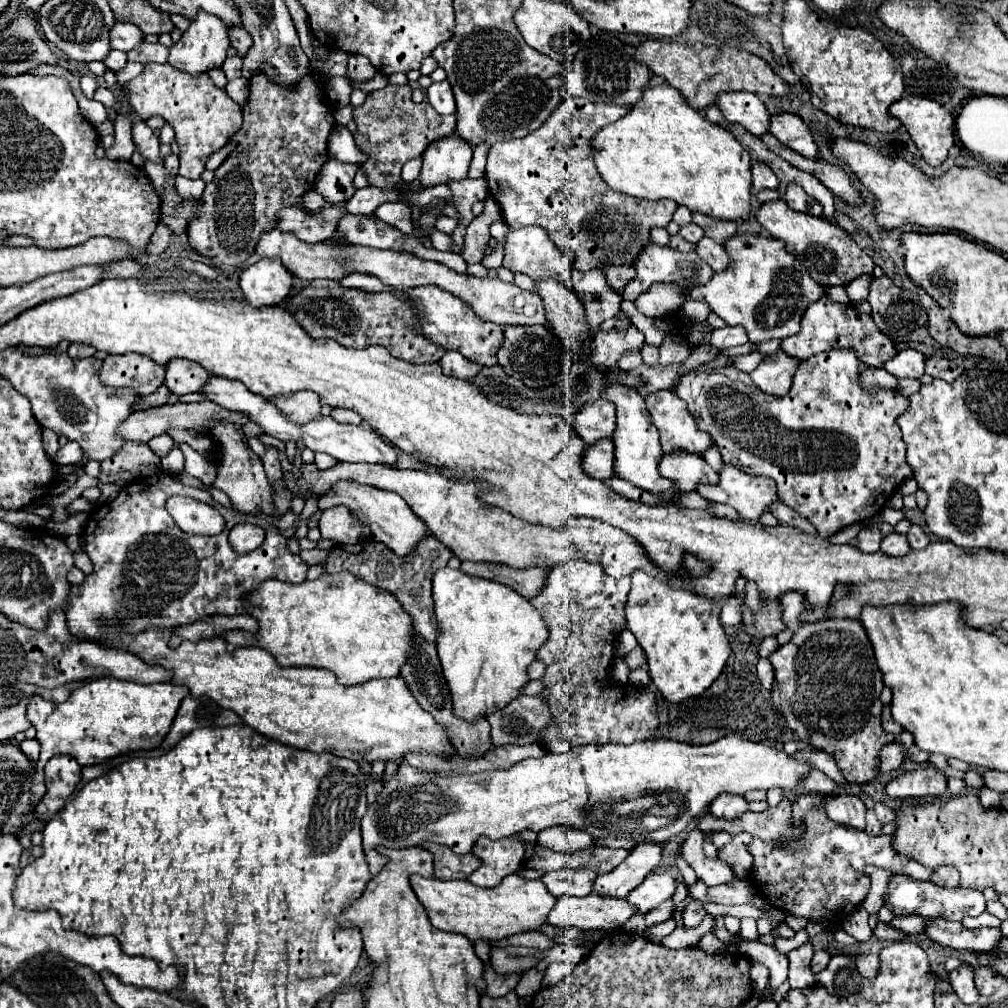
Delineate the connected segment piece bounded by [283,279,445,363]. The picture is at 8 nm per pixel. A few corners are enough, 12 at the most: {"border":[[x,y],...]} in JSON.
{"border":[[315,279],[287,299],[313,339],[381,345],[409,363],[445,349],[393,293]]}

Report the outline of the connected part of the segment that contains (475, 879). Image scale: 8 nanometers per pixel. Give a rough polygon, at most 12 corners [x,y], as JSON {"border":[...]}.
{"border":[[479,837],[471,853],[481,867],[467,879],[497,887],[517,873],[525,849],[515,837]]}

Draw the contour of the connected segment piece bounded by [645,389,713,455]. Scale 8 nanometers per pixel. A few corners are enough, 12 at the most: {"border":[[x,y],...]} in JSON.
{"border":[[673,391],[645,403],[659,429],[663,453],[703,455],[713,447]]}

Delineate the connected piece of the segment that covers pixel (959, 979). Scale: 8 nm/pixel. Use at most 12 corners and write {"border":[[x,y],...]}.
{"border":[[961,965],[949,973],[959,999],[967,1005],[979,999],[973,967]]}

